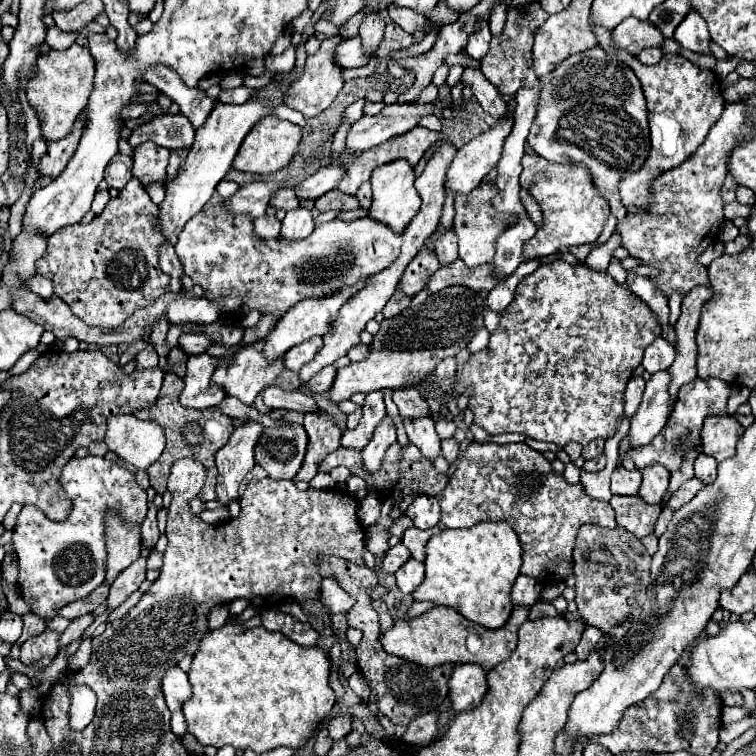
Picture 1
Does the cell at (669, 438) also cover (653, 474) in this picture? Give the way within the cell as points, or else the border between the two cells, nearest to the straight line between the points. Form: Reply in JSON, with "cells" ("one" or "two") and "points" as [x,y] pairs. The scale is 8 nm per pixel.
{"cells":"two","points":[[641,470],[644,469],[644,467],[648,467],[648,465],[660,464],[666,467],[666,469],[668,469],[669,472],[671,472]]}

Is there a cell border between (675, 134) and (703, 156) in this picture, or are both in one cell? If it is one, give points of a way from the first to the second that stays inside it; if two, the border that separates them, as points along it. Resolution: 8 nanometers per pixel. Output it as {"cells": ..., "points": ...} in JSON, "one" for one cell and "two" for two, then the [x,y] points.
{"cells":"two","points":[[641,209],[649,201],[649,182],[666,171],[680,166],[704,143],[710,129],[722,116],[726,102]]}

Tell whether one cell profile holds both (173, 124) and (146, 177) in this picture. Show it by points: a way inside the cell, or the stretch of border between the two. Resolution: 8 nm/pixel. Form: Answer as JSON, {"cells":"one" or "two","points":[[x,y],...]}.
{"cells":"two","points":[[134,149],[142,143],[154,142],[156,145],[170,150]]}

